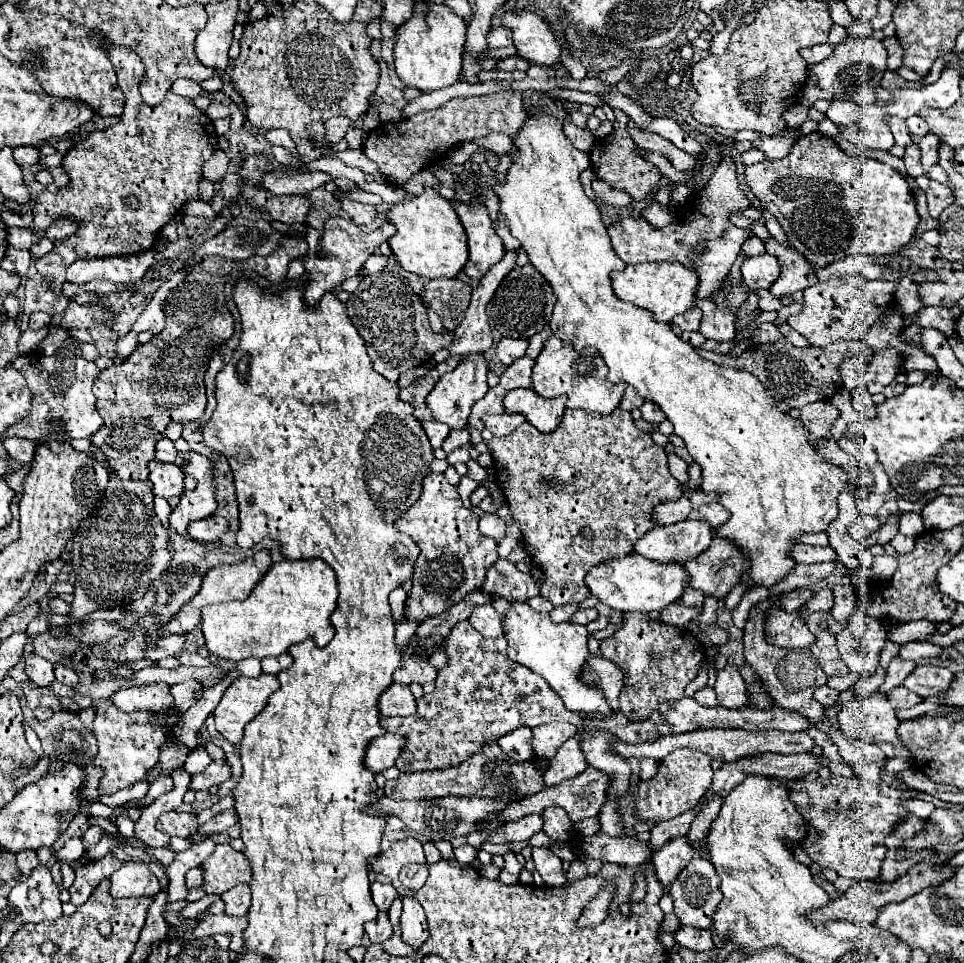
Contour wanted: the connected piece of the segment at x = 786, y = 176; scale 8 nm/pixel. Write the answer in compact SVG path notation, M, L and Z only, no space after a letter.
M820 132L800 136L786 158L748 166L744 180L776 216L792 248L816 270L852 254L894 254L908 244L920 222L914 194L900 172L874 158L848 156Z

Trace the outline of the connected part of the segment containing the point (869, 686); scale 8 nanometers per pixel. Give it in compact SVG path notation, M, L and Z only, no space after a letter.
M878 668L878 672L874 674L874 676L870 676L870 678L866 678L866 680L856 680L852 686L850 686L850 690L856 694L856 698L860 698L860 700L866 700L866 698L870 698L876 690L878 690L878 686L884 682L884 670L882 668Z

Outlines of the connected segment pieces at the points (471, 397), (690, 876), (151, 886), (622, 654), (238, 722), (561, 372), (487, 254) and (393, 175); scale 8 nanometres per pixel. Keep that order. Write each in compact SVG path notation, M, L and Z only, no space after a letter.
M468 354L458 370L452 370L448 374L444 374L438 384L434 386L434 390L428 394L426 398L426 406L432 412L432 418L436 422L448 424L450 428L464 428L466 420L470 416L470 410L474 406L474 402L478 402L480 398L486 396L488 392L488 384L486 384L486 372L488 372L488 362L484 358L484 354Z
M694 858L682 872L680 876L672 882L670 896L674 900L674 914L680 920L682 926L694 926L694 928L710 928L712 926L712 916L718 908L718 902L722 900L720 892L720 878L714 870L714 866L704 860L704 858Z
M126 862L110 878L110 896L112 898L156 896L158 892L160 892L158 878L148 870L146 864Z
M624 614L622 626L616 630L616 634L600 642L600 652L604 658L618 662L618 666L624 670L620 712L628 718L648 718L658 704L662 704L666 700L682 698L684 688L688 686L688 682L692 682L698 676L700 666L704 662L704 646L698 638L694 638L694 634L690 630L668 626L658 620L650 620L646 614Z
M260 674L256 678L240 676L214 708L216 730L232 744L240 744L244 726L262 712L268 696L278 688L280 682L274 674Z
M550 336L536 358L534 370L532 370L532 390L540 394L542 398L556 398L560 394L568 396L566 406L570 410L574 408L584 408L584 410L594 410L600 414L610 414L622 400L622 394L626 390L624 382L612 384L606 380L608 368L592 346L582 348L580 352L570 346L570 342L560 340L558 336Z
M454 202L454 210L464 226L464 232L468 236L468 262L464 266L464 272L468 278L480 280L482 274L488 272L488 268L496 262L500 262L506 254L502 240L498 238L496 230L492 228L488 210L484 204L460 204Z
M500 90L496 94L484 94L478 98L454 98L436 110L420 112L396 124L392 122L380 124L366 136L362 152L380 166L382 176L390 184L402 186L412 178L412 174L438 162L450 146L470 142L474 138L482 138L492 132L502 132L514 138L524 118L526 118L524 104L510 102L510 90Z

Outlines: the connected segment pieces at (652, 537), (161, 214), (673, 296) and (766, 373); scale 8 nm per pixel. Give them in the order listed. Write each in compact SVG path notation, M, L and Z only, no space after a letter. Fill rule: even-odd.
M682 520L648 530L634 544L634 552L654 562L686 564L712 542L712 528L702 520Z
M110 46L108 58L114 64L118 85L126 96L120 122L106 130L94 130L78 142L62 162L62 168L70 176L70 184L60 188L58 194L42 192L36 198L36 204L30 206L34 230L48 228L58 214L82 222L74 236L56 242L52 252L36 260L38 274L48 282L48 288L54 294L62 294L64 270L78 258L128 256L150 250L160 228L174 220L188 200L200 198L198 182L202 180L202 162L206 162L218 148L218 136L212 122L190 98L170 90L166 100L158 106L142 102L139 85L145 68L132 50ZM128 196L140 200L138 210L126 206Z
M678 262L634 264L634 266L626 266L624 272L614 272L610 278L612 278L612 290L620 300L632 302L638 308L650 310L654 320L658 322L672 322L676 314L682 314L688 308L692 308L696 300L698 274L694 274L694 270Z
M786 338L778 340L774 344L760 344L760 346L752 346L750 350L746 350L742 356L732 358L728 354L716 354L716 352L706 352L698 348L698 354L718 366L728 366L728 368L736 368L736 370L748 370L750 374L754 374L772 394L774 400L782 400L786 402L790 408L802 408L810 402L818 402L818 400L830 400L840 388L842 388L842 378L838 374L838 366L844 358L844 354L864 354L864 356L872 356L872 350L866 342L856 340L856 342L834 342L828 348L796 348L792 346Z

